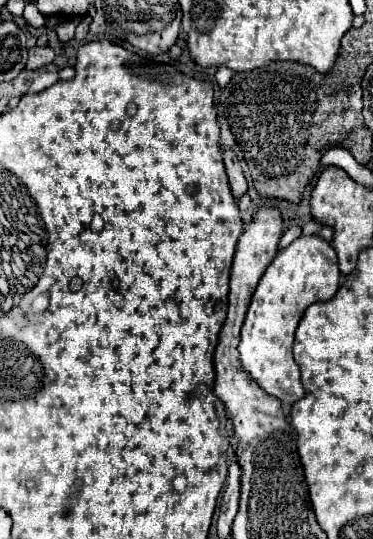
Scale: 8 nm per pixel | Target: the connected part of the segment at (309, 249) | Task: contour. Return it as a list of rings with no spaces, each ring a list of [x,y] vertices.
[[[309,234],[279,250],[257,284],[241,328],[241,364],[267,394],[281,402],[293,404],[305,394],[299,366],[293,360],[293,338],[299,320],[309,304],[329,300],[337,292],[339,278],[341,272],[333,246],[317,234]]]

